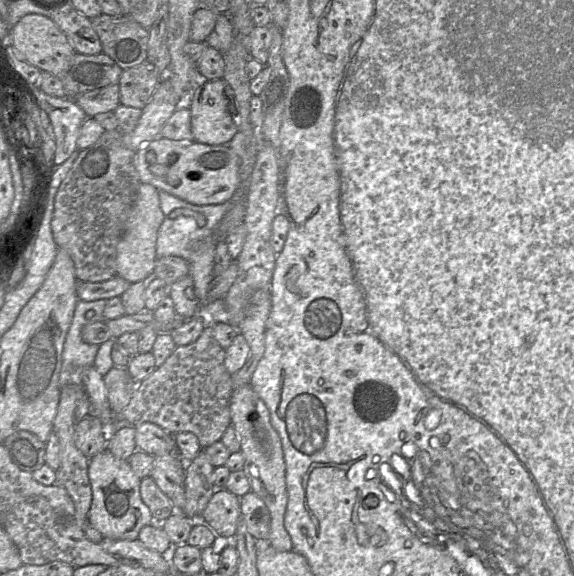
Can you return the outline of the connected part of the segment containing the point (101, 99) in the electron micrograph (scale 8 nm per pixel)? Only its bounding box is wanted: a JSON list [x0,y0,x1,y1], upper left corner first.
[72,83,120,117]

